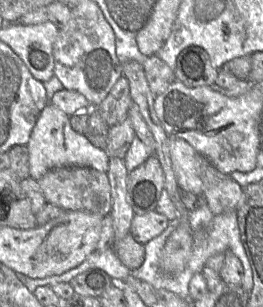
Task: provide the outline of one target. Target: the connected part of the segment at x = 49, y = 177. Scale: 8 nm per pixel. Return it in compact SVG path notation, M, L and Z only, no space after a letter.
M67 166L54 168L37 180L46 203L64 211L86 211L105 217L110 214L112 199L106 172L89 167Z

